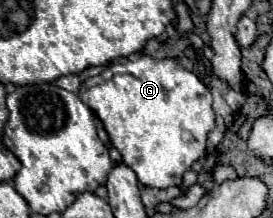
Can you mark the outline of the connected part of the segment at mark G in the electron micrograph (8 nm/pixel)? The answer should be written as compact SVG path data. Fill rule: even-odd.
M138 56L124 66L110 66L98 76L88 78L78 96L84 104L88 104L104 124L110 142L122 154L126 166L130 166L138 182L150 188L168 188L180 186L184 172L192 168L194 162L206 156L206 140L214 130L214 110L212 110L212 94L198 80L196 74L182 68L174 58L150 58Z

